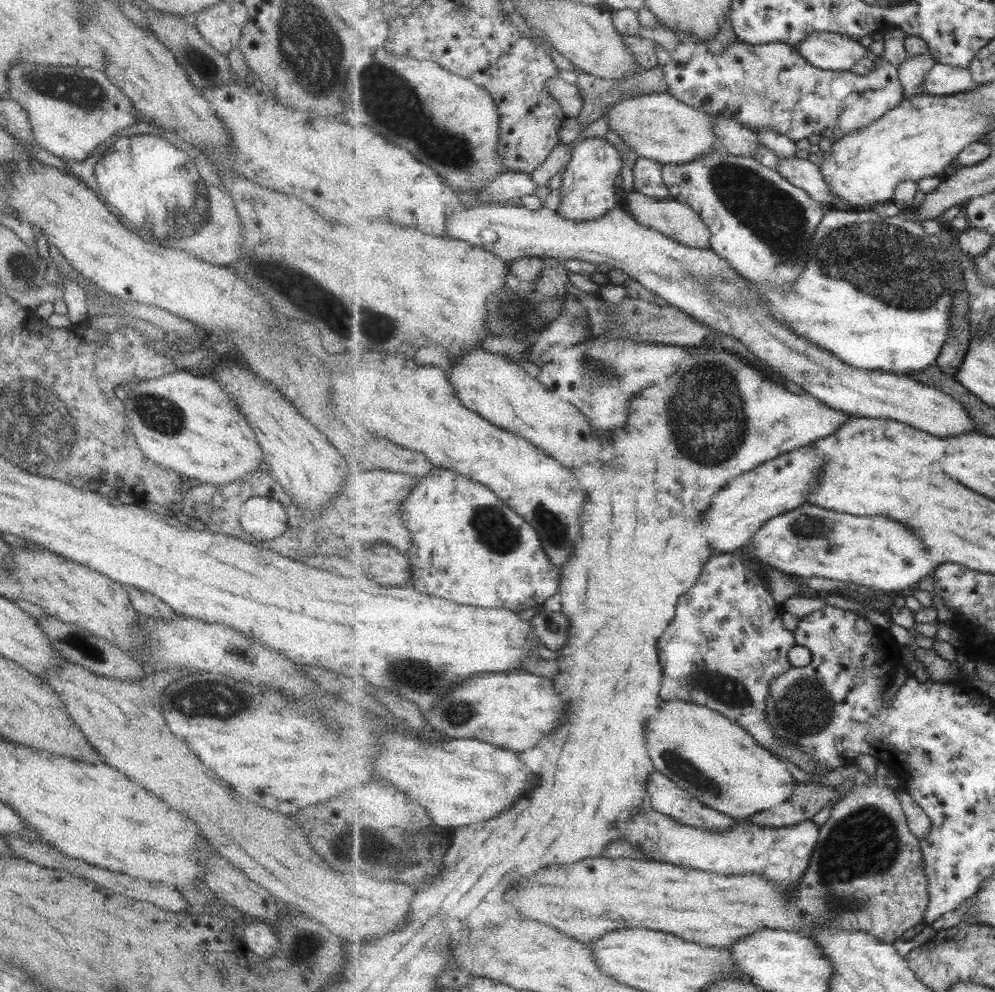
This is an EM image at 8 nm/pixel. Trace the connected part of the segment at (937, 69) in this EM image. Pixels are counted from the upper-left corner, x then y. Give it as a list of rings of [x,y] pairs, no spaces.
[[[936,63],[927,74],[923,92],[927,95],[945,96],[964,93],[975,86],[970,67],[959,68]]]

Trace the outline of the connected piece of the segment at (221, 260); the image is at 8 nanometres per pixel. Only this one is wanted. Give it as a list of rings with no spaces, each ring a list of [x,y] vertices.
[[[180,142],[179,146],[181,150],[184,150],[191,156],[193,164],[195,164],[197,170],[199,170],[201,180],[203,180],[205,186],[207,186],[207,194],[209,194],[209,196],[207,196],[207,200],[209,200],[209,220],[207,220],[207,224],[205,224],[199,232],[195,232],[193,236],[179,238],[179,240],[173,240],[173,242],[169,240],[168,246],[169,248],[189,252],[191,255],[199,257],[199,259],[211,264],[230,266],[235,260],[241,258],[244,246],[243,237],[241,237],[241,225],[239,225],[239,215],[237,215],[235,205],[233,205],[233,199],[231,199],[231,195],[228,194],[228,190],[221,182],[219,174],[217,170],[215,170],[215,166],[213,166],[209,160],[205,160],[205,156],[203,156],[197,148],[191,148],[191,146],[185,144],[185,142]]]

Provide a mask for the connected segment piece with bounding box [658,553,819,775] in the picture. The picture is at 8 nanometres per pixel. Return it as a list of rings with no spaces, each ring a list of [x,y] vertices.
[[[738,553],[714,554],[709,559],[709,562],[705,564],[703,574],[699,577],[698,584],[695,588],[691,588],[686,595],[683,595],[682,598],[679,599],[678,612],[675,615],[674,620],[671,620],[670,626],[666,628],[666,631],[663,632],[661,636],[659,636],[658,647],[663,660],[663,676],[667,678],[667,680],[664,678],[663,686],[661,686],[661,688],[663,688],[663,700],[683,700],[685,702],[695,703],[699,706],[705,706],[707,708],[711,708],[711,710],[723,713],[723,715],[727,716],[727,718],[734,721],[735,724],[739,724],[742,728],[745,728],[763,746],[770,749],[772,753],[779,754],[787,758],[805,773],[809,773],[811,775],[815,772],[815,770],[817,770],[817,768],[819,768],[817,761],[813,759],[811,753],[805,753],[799,745],[789,743],[789,741],[785,741],[785,739],[775,736],[774,728],[772,728],[771,723],[767,721],[766,702],[769,699],[769,692],[771,692],[771,684],[777,676],[781,676],[785,674],[785,672],[789,672],[792,668],[791,662],[789,662],[789,650],[791,650],[791,648],[793,648],[796,644],[794,632],[785,628],[785,624],[783,624],[783,620],[781,620],[782,615],[783,610],[781,608],[781,604],[773,600],[773,596],[771,595],[769,588],[763,586],[763,582],[761,582],[761,578],[759,578],[759,574],[755,574],[749,566],[745,566],[743,558],[741,558]]]

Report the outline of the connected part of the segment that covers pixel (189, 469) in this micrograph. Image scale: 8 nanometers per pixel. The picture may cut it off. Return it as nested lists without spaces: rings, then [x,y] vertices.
[[[175,370],[169,374],[161,375],[156,378],[144,380],[144,381],[132,381],[125,389],[125,401],[123,403],[123,409],[125,409],[125,417],[127,417],[127,423],[129,423],[129,429],[135,437],[135,443],[138,448],[143,452],[144,456],[155,462],[157,465],[167,470],[175,471],[181,476],[187,476],[187,478],[197,478],[200,483],[206,483],[211,485],[226,484],[237,481],[250,472],[258,470],[260,462],[264,462],[263,453],[261,453],[260,447],[255,442],[255,436],[253,436],[253,430],[249,428],[249,424],[245,422],[245,418],[239,414],[239,409],[235,407],[233,399],[229,397],[229,393],[225,389],[221,389],[221,385],[213,379],[211,375],[206,373],[197,373],[193,370]]]

